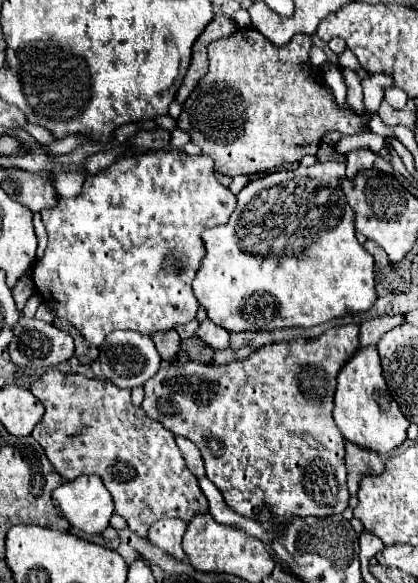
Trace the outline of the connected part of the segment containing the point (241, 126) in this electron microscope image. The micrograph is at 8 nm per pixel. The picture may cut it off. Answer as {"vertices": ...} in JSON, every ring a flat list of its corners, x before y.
{"vertices":[[248,26,248,28,240,28,238,32,234,32,232,36,228,38,220,38,220,40,214,40,208,44,208,60,210,60,210,66,208,66,208,72,202,76,202,80,198,82,198,86,194,88,194,92,188,96,186,104,182,104,182,114,176,118,176,128,184,130,190,134,192,142,204,152,208,154,212,160,214,160,214,168,216,172,220,174,226,174,226,176,238,176,238,174,258,174,258,172,268,172,272,168,282,168,286,164,294,164,298,162,302,156,306,154,316,154,318,148,320,148,320,142,324,140,324,136,328,132,340,132,342,136,350,136,350,134,358,134,360,132,360,118,358,114,352,114,352,112,344,112,336,100,334,100,334,92,330,86,322,84,322,72,316,70,310,62,310,48,312,48,312,38,308,34,296,34,286,46,274,46,262,32,258,32,256,28]]}

